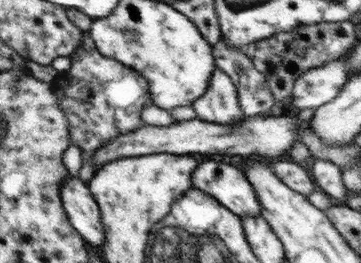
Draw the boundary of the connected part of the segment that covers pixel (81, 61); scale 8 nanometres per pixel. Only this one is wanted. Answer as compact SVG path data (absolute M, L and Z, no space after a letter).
M89 35L87 38L83 38L77 52L70 57L71 68L62 75L56 75L55 90L59 90L59 98L63 98L61 107L70 122L70 139L82 150L83 164L78 177L87 182L99 168L94 164L97 150L101 149L103 145L110 144L120 135L131 133L143 126L142 110L151 104L153 99L151 99L150 84L147 83L147 78L143 78L142 74L119 62L118 59L107 58L98 50L96 43Z

